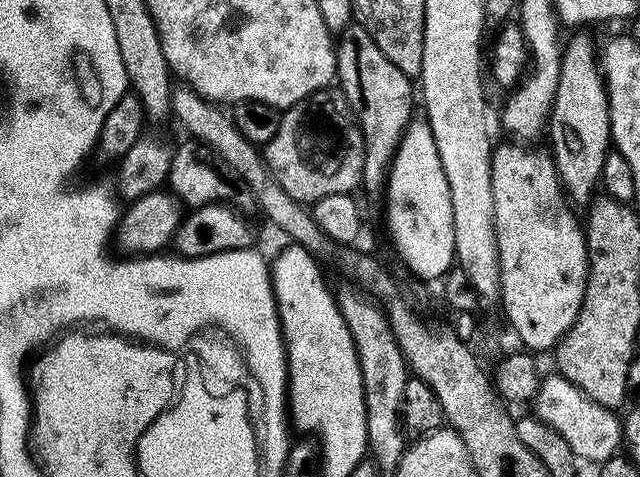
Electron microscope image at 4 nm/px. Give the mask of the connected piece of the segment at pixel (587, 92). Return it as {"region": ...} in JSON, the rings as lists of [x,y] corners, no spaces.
{"region":[[[589,32],[575,33],[578,34],[572,36],[569,42],[568,40],[565,42],[561,52],[559,83],[557,93],[553,97],[551,114],[547,119],[546,136],[552,140],[550,146],[552,162],[556,165],[556,173],[560,176],[565,194],[573,202],[584,200],[587,202],[597,192],[595,189],[598,189],[598,182],[602,178],[602,167],[606,163],[606,155],[612,145],[612,120],[608,110],[608,86],[600,70],[598,51],[597,49],[595,51],[591,37],[586,34]]]}

